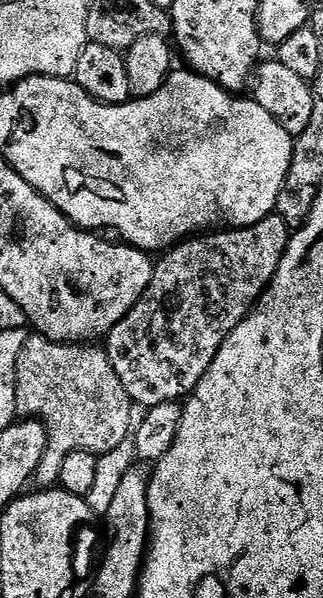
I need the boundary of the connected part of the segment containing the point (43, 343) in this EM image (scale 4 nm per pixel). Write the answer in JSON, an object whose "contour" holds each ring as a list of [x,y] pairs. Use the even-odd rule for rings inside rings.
{"contour":[[[41,335],[31,336],[24,351],[20,351],[16,367],[16,407],[23,418],[37,419],[46,426],[46,450],[36,474],[36,481],[42,487],[58,485],[60,467],[64,467],[64,459],[72,451],[88,449],[107,453],[112,447],[120,447],[132,433],[132,402],[128,391],[124,391],[105,348],[94,343],[61,345]]]}

